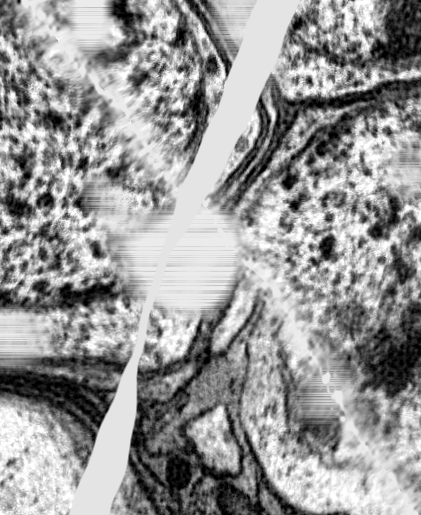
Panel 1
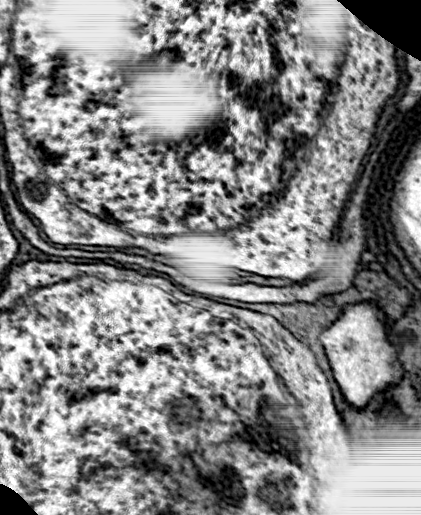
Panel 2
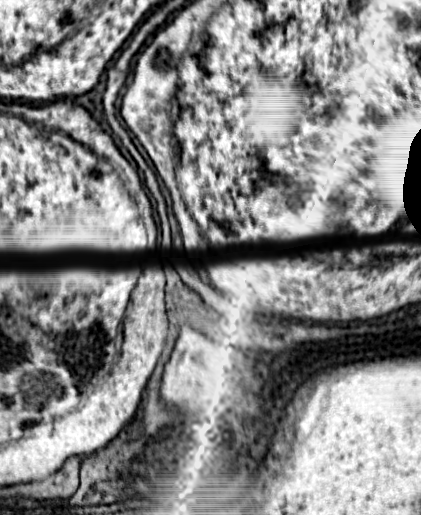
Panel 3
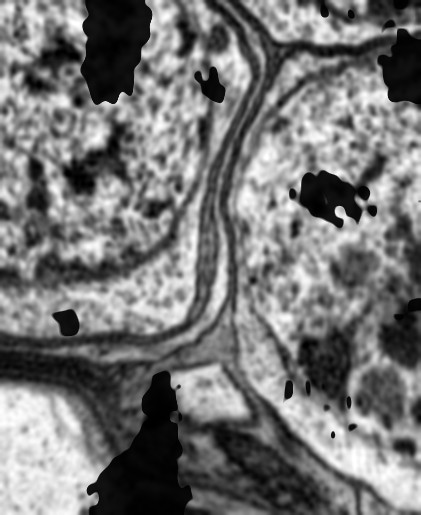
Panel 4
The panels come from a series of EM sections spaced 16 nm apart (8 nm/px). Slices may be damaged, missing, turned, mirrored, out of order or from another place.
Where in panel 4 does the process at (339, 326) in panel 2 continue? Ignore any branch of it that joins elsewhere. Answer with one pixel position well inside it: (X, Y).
(206, 397)

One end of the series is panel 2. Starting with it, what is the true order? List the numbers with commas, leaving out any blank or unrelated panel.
2, 4, 3, 1

